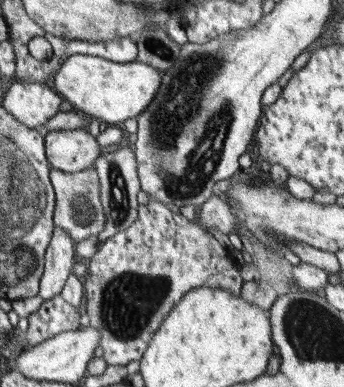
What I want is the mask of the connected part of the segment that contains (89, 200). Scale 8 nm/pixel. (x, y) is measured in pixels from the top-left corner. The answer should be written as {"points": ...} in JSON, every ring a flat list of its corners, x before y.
{"points":[[94,167,74,173,51,168,49,173,55,191,55,210,53,222,56,228,64,230,76,242,88,239,90,235,99,235,106,227,105,213,98,191,99,177]]}

